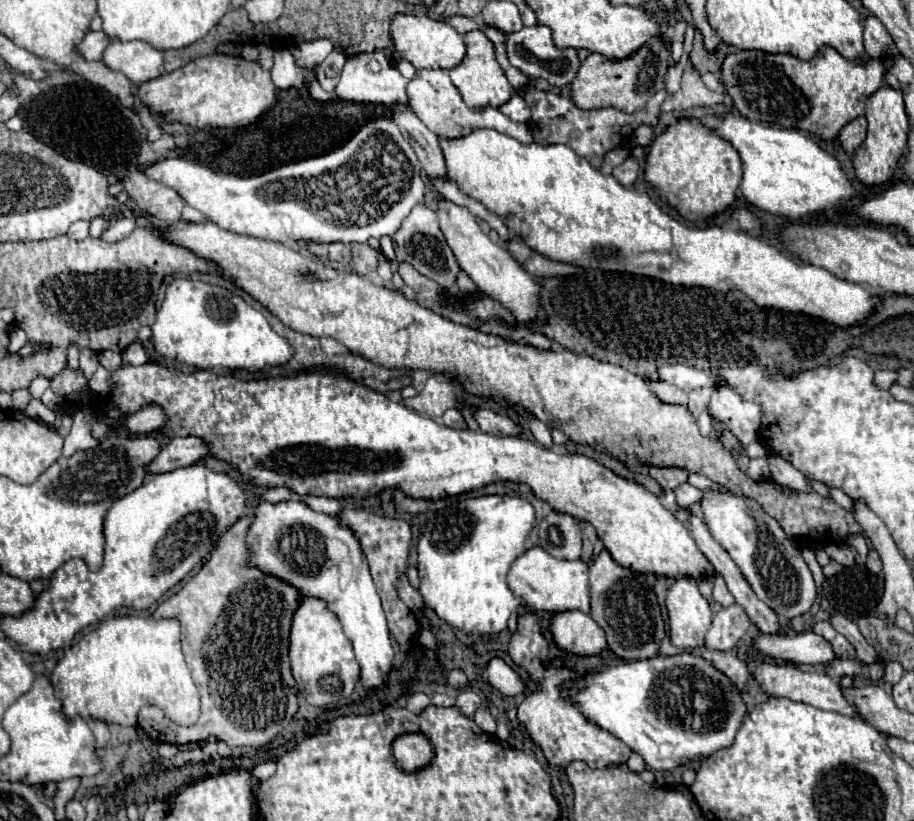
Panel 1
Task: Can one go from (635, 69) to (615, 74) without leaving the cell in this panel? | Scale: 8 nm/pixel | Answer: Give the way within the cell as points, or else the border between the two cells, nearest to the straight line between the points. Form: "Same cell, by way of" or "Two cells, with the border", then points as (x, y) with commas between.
Same cell, by way of (623, 66)

